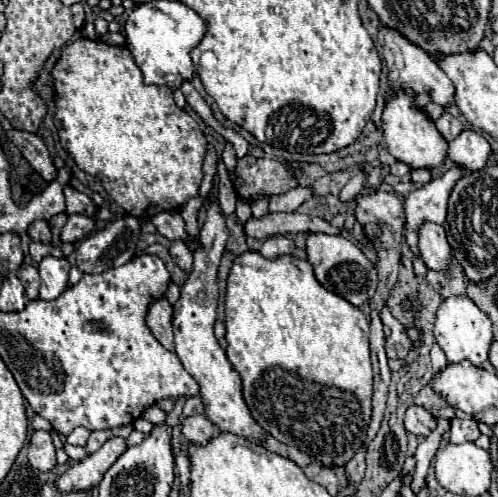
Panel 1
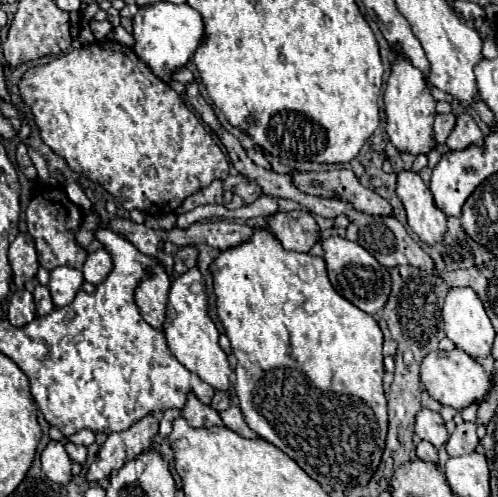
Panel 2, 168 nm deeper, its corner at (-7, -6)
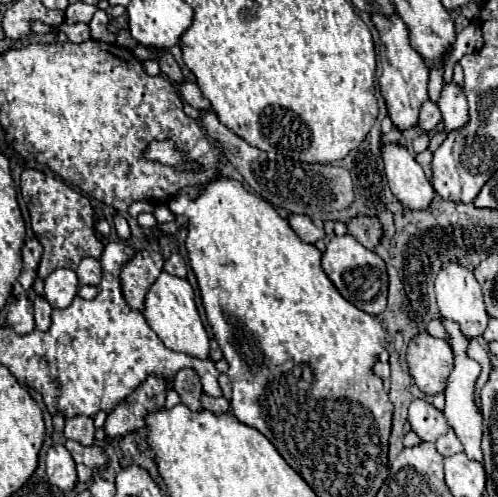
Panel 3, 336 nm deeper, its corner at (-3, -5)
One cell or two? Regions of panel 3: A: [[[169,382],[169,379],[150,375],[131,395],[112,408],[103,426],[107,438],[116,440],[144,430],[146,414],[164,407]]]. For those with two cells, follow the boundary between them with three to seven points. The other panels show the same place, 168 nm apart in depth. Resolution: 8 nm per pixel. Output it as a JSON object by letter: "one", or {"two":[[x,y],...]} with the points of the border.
{"A":"one"}

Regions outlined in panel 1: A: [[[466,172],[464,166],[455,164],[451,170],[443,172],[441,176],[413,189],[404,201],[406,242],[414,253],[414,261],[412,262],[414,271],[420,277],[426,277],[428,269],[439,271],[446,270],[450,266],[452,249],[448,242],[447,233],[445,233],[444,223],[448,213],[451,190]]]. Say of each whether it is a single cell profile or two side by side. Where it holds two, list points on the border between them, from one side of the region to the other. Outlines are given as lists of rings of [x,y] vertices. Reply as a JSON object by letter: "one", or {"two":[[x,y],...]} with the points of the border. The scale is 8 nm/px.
{"A":{"two":[[443,225],[433,221],[423,221],[417,226],[416,245],[420,258],[427,269]]}}

